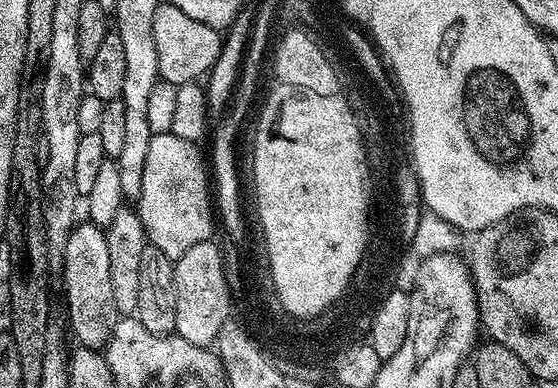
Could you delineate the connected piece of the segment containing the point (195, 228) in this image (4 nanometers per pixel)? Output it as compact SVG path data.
M171 133L154 134L147 144L147 161L143 163L143 188L135 200L148 245L159 248L163 256L174 260L193 245L203 244L214 237L215 206L211 201L211 185L207 172L201 171L196 144Z

